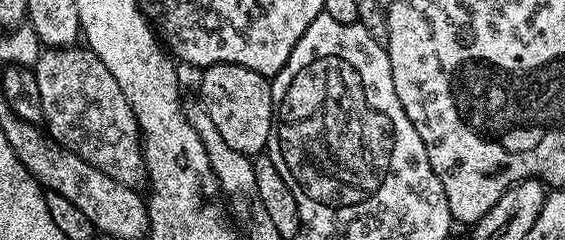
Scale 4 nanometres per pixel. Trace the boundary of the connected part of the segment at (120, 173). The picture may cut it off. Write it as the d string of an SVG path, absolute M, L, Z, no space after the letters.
M45 50L42 51L35 65L35 75L37 85L39 86L39 98L43 98L43 114L45 115L44 127L49 128L49 132L54 136L56 143L62 148L66 148L68 152L73 152L79 158L83 158L83 162L87 162L91 166L95 166L95 170L99 170L104 176L109 176L115 182L137 186L146 179L145 159L141 153L141 133L137 130L137 120L133 116L127 98L123 98L123 90L119 90L119 84L115 82L115 78L111 78L111 74L107 70L107 66L103 66L103 62L99 62L99 58L88 50Z

